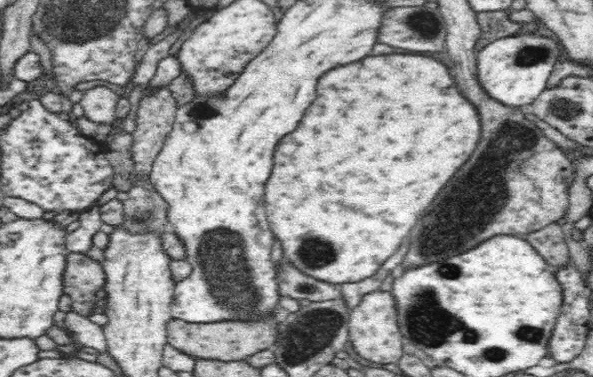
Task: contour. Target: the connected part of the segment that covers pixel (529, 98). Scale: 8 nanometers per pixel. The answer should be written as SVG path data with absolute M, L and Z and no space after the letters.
M529 28L528 34L519 32L512 36L502 37L489 42L478 52L477 77L483 88L489 92L489 96L495 98L495 100L503 102L505 105L523 107L536 100L542 91L547 88L547 81L549 81L549 77L555 69L555 63L564 56L562 44L554 35L549 37L547 35L537 35L537 33L532 33Z

